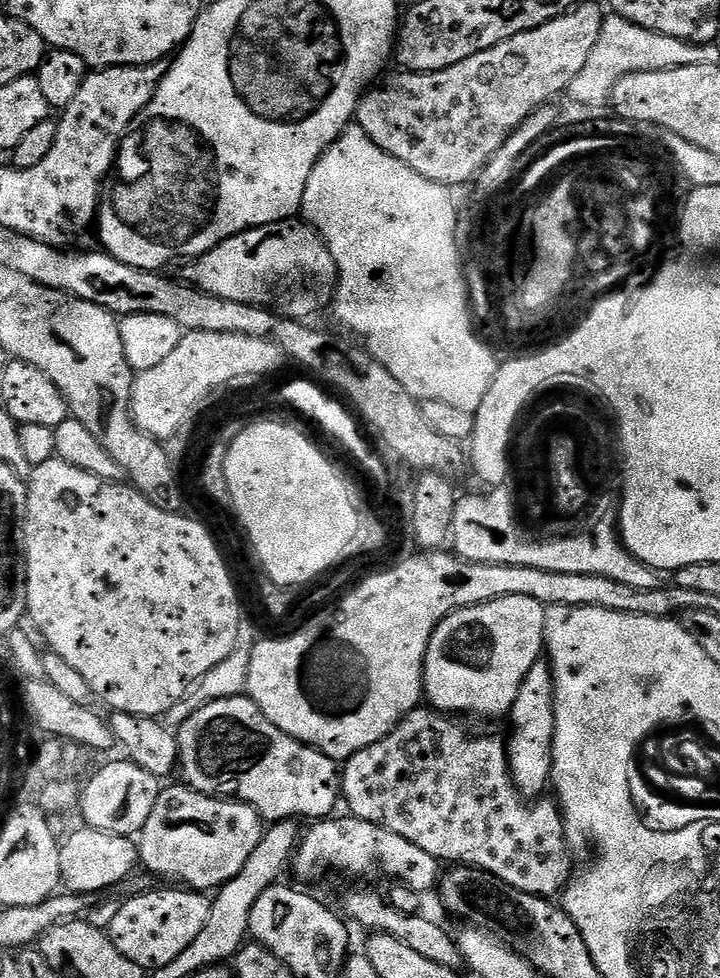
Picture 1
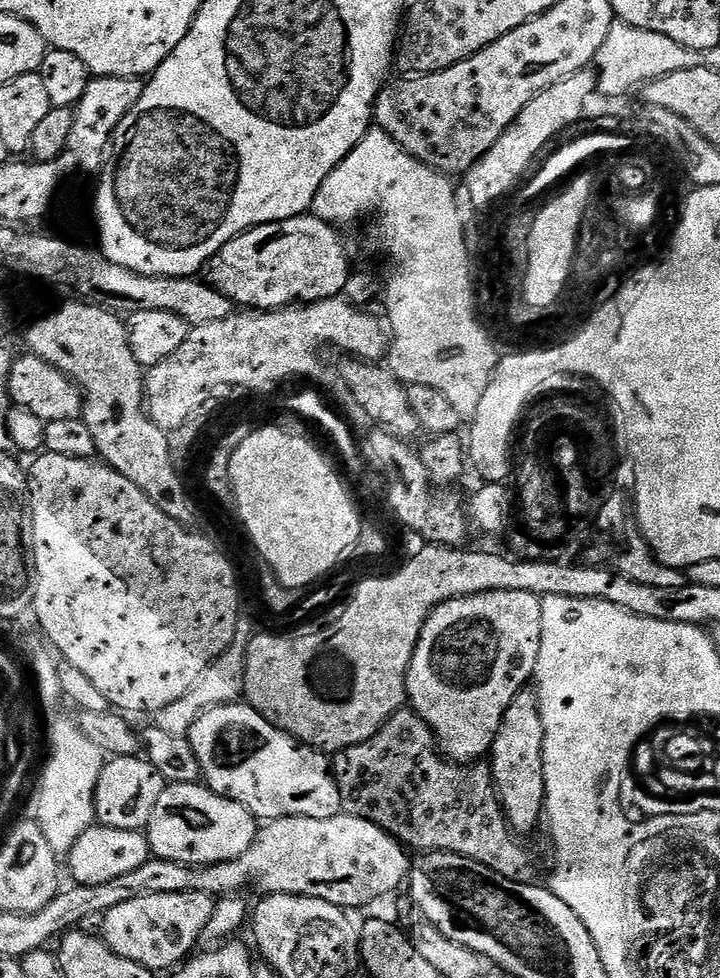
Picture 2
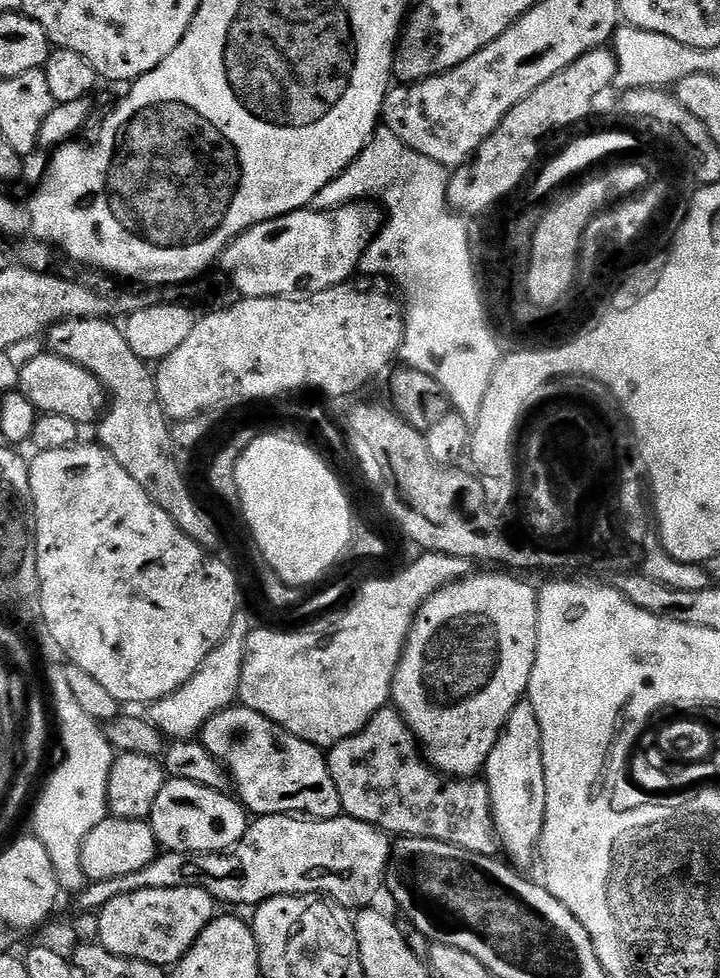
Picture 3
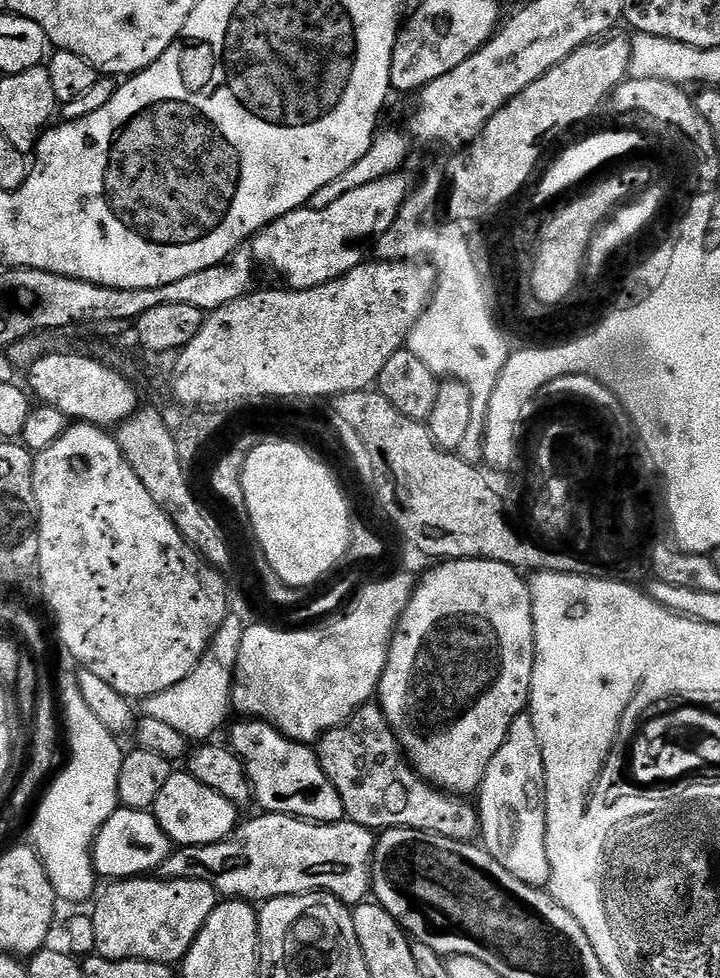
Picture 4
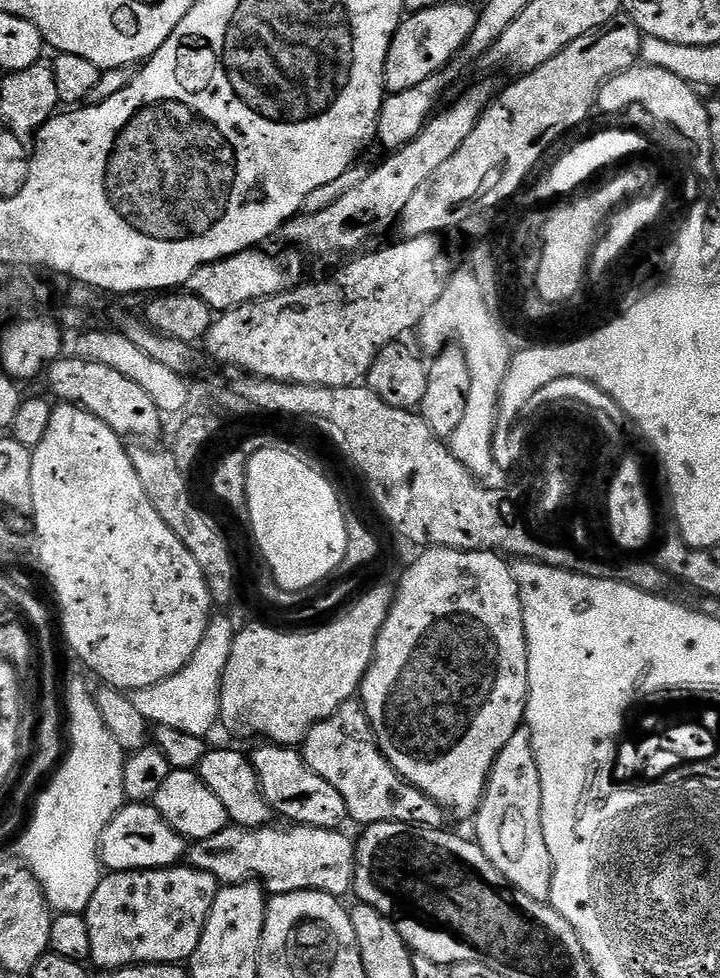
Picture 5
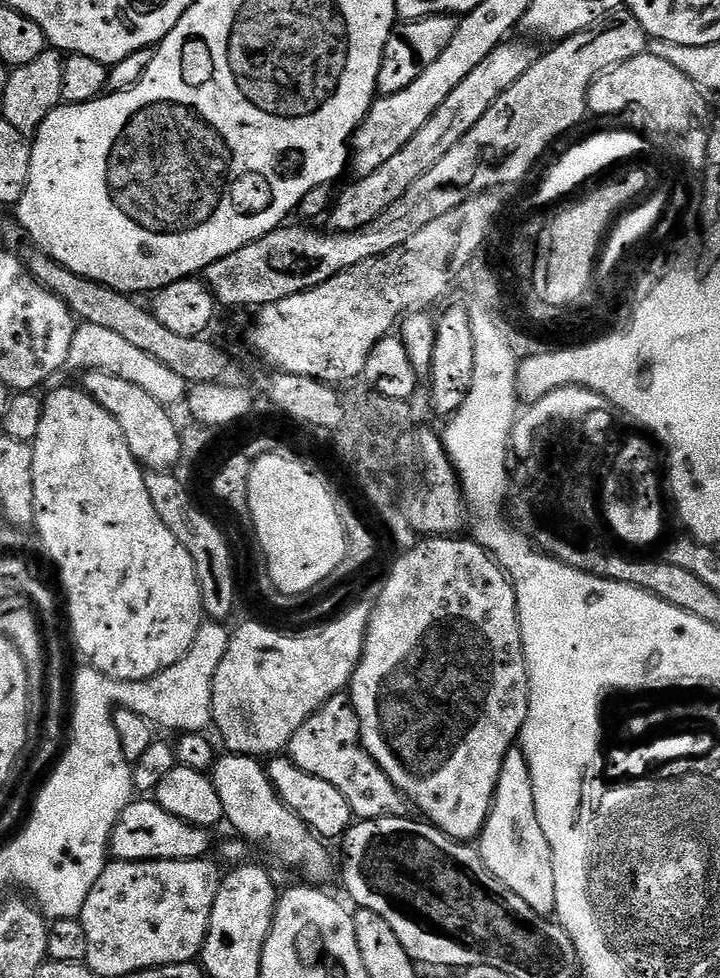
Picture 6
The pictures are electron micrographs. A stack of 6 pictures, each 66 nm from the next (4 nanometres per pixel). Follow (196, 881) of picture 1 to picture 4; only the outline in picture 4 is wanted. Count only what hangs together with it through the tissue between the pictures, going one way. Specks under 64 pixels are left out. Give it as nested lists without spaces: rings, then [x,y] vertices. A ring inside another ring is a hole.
[[[187,770],[173,771],[166,786],[162,786],[154,805],[156,821],[173,845],[181,848],[193,848],[225,840],[238,823],[236,812],[237,805],[222,798],[222,794],[210,790],[210,786],[202,786],[202,782],[195,780]]]

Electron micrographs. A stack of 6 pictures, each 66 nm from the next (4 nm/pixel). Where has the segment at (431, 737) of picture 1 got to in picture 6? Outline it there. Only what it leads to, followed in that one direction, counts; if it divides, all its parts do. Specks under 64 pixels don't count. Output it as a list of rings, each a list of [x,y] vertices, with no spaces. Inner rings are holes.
[[[351,695],[330,697],[314,715],[306,718],[306,722],[298,726],[286,752],[299,768],[306,770],[306,774],[314,774],[330,782],[330,786],[342,790],[342,794],[350,802],[352,815],[356,820],[405,815],[404,796],[396,789],[394,782],[386,778],[378,762],[374,762],[374,758],[360,741],[360,723]]]

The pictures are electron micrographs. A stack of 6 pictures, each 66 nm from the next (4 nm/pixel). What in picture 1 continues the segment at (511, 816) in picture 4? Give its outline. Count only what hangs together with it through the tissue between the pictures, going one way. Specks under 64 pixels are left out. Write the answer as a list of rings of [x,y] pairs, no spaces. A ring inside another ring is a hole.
[[[540,659],[530,666],[530,674],[514,698],[510,713],[512,737],[507,737],[508,768],[512,771],[512,780],[521,796],[540,798],[545,795],[544,787],[549,787],[552,778],[552,749],[556,738],[556,715],[552,707],[556,701],[556,685],[552,683],[552,665],[547,659]]]

